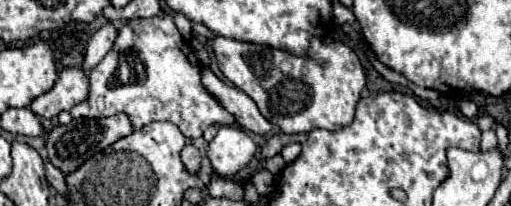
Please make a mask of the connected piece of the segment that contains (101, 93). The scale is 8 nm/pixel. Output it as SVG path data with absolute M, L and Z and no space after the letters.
M153 16L153 18L135 18L129 20L117 34L113 48L105 54L105 58L91 70L89 74L91 92L89 98L77 104L71 110L73 118L105 118L117 112L125 112L133 128L139 130L149 122L167 120L179 126L179 130L189 138L199 138L213 124L235 124L235 118L201 86L201 62L187 42L183 42L177 26L171 16Z

